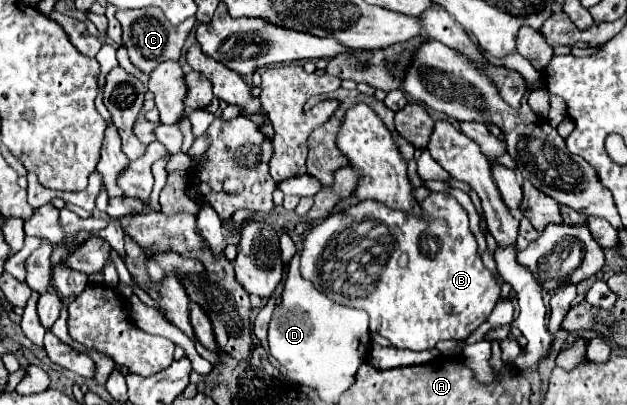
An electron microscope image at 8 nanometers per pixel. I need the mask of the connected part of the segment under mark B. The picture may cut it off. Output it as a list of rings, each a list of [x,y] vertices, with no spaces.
[[[430,193],[420,207],[430,211],[430,217],[414,219],[382,203],[362,201],[350,209],[326,217],[320,225],[316,225],[308,233],[300,255],[300,275],[312,281],[320,293],[338,305],[364,309],[370,315],[372,333],[386,337],[390,347],[410,351],[434,349],[438,341],[466,339],[488,319],[500,297],[500,283],[482,265],[482,259],[476,253],[478,245],[468,227],[464,207],[448,193]]]

